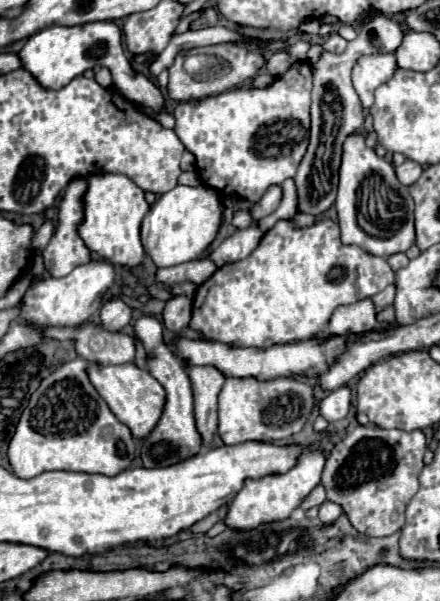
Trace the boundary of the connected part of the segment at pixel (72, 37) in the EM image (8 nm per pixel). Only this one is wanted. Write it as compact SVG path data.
M88 22L88 24L80 24L80 26L44 28L26 40L24 48L18 52L18 58L22 62L22 68L28 70L34 76L34 80L48 90L60 90L72 78L76 78L76 76L84 74L86 70L92 70L96 64L100 64L112 72L112 76L116 80L116 90L126 100L150 106L156 112L164 104L164 98L162 98L158 86L152 80L148 80L146 76L140 76L138 72L132 70L132 66L122 50L122 32L114 22Z

